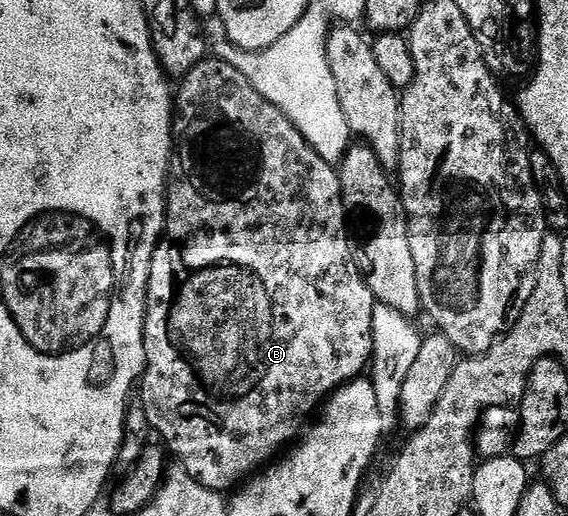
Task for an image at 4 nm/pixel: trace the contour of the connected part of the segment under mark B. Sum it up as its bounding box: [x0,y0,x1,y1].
[141,59,377,490]

